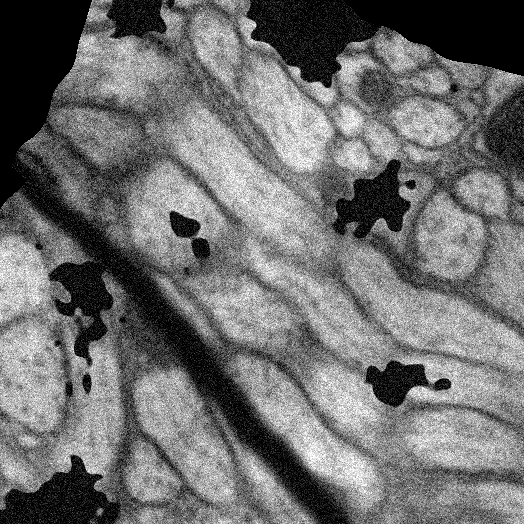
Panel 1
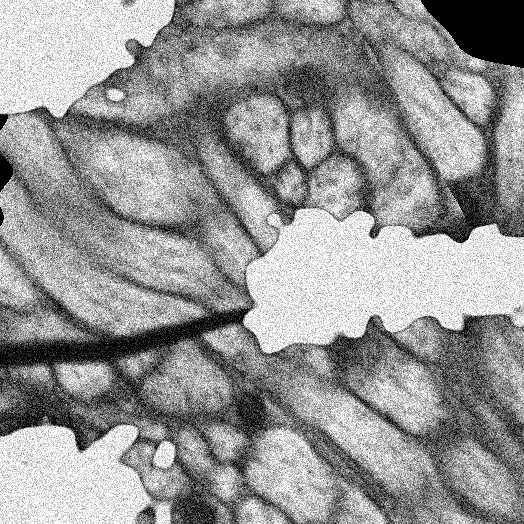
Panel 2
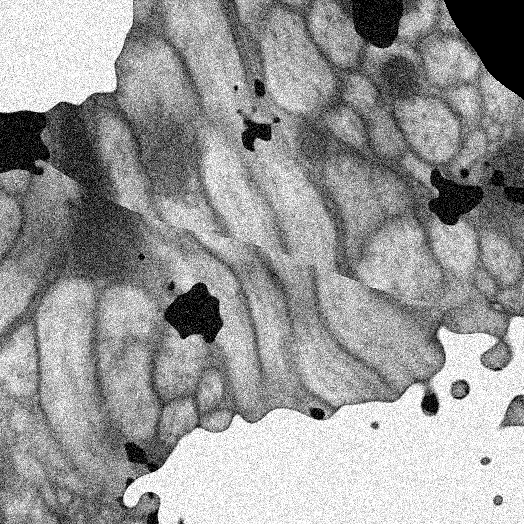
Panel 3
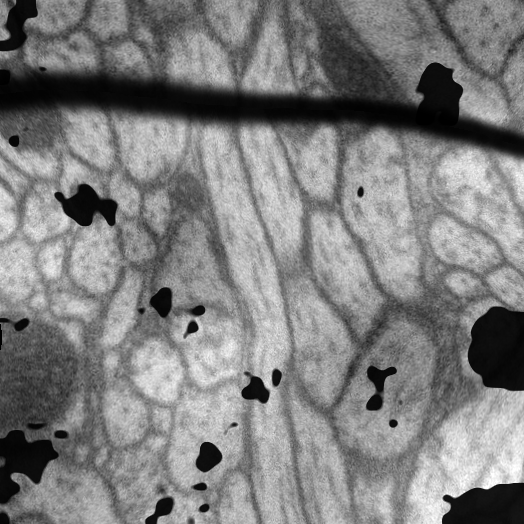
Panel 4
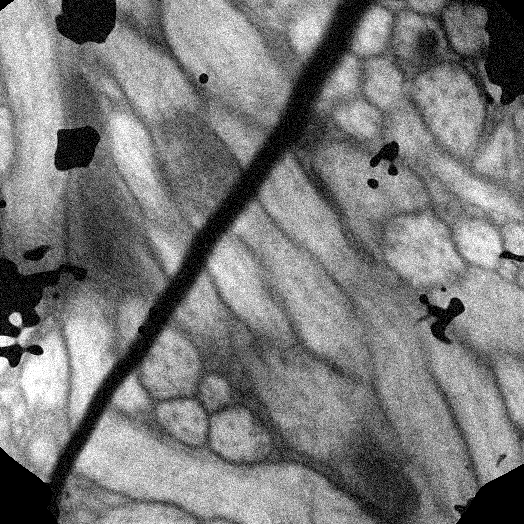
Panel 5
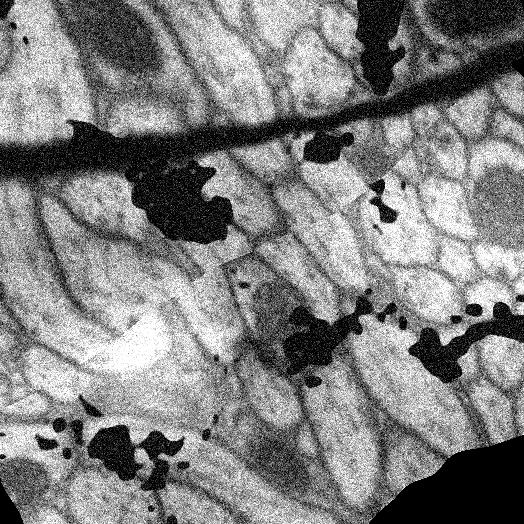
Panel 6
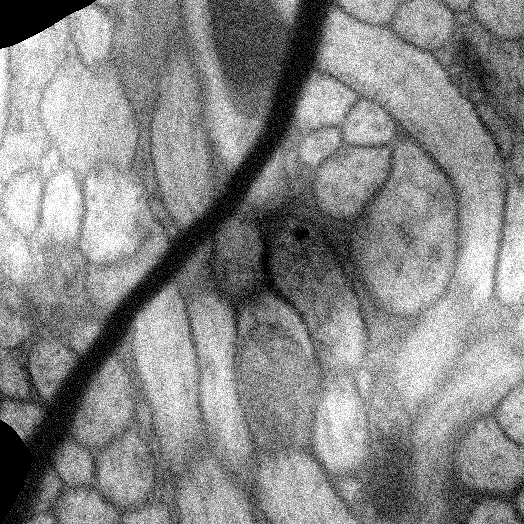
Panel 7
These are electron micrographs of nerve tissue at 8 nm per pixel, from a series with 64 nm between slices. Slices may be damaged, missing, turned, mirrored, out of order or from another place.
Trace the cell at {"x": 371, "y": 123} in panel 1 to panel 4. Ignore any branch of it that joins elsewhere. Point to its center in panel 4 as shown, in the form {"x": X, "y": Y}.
{"x": 140, "y": 246}

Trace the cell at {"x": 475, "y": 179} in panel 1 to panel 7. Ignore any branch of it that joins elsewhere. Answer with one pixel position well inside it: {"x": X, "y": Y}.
{"x": 63, "y": 206}

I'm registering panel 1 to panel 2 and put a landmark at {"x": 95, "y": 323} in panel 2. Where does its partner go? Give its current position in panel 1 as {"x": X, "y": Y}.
{"x": 496, "y": 324}

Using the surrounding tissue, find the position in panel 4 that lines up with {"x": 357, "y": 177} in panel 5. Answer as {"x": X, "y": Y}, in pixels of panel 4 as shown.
{"x": 193, "y": 264}

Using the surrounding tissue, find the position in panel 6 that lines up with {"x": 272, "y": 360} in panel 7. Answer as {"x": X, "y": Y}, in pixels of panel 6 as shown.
{"x": 278, "y": 315}

